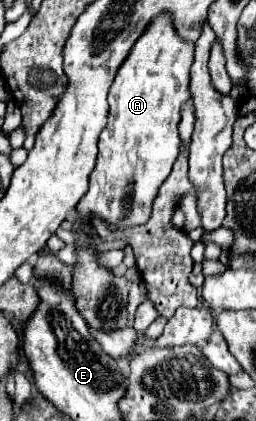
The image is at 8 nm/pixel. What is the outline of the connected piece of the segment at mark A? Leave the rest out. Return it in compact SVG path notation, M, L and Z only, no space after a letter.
M154 16L150 28L134 42L130 56L118 68L118 76L108 92L108 124L100 134L98 142L98 158L96 166L90 174L90 186L86 196L78 202L76 210L84 218L92 218L92 214L100 214L106 222L118 226L134 226L144 224L152 210L152 200L160 188L160 184L168 178L172 164L180 150L180 108L186 100L190 100L190 66L194 60L194 44L182 40L178 32L174 32L174 24L170 24L170 16Z

